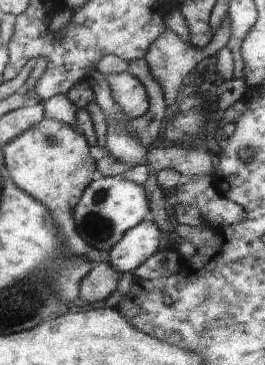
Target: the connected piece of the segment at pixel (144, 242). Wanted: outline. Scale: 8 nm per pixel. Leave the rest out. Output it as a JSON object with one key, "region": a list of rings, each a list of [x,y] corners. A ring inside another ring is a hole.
{"region":[[[144,223],[133,227],[109,253],[108,263],[122,275],[133,273],[141,261],[147,261],[155,253],[159,241],[159,229],[155,223]]]}

